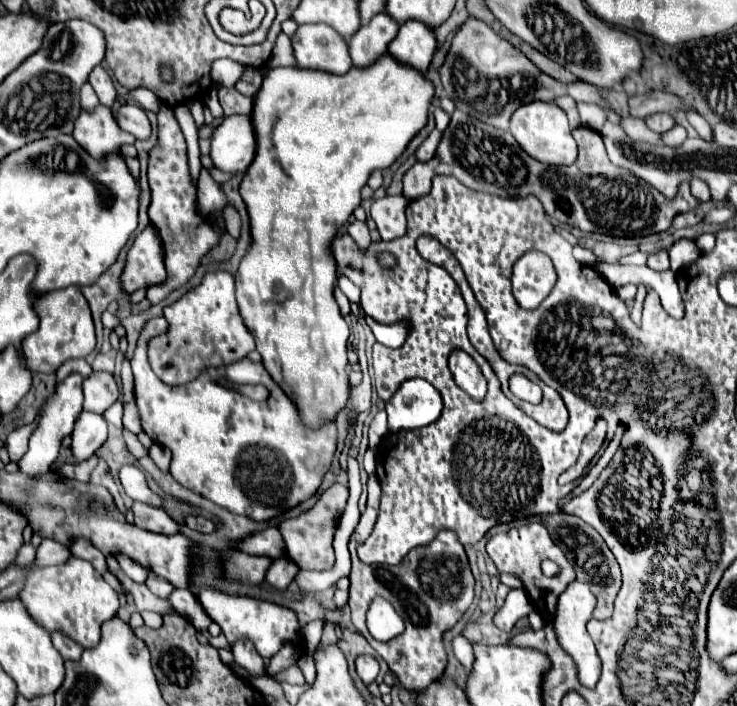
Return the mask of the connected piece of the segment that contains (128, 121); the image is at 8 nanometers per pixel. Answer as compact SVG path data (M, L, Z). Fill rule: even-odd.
M123 105L117 115L115 115L117 125L131 133L135 139L147 139L151 135L151 125L149 119L145 115L145 111L141 107L133 107L133 105Z

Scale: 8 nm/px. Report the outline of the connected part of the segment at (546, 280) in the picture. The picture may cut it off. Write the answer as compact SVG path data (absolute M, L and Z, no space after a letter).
M527 251L513 265L513 295L523 309L535 309L551 293L557 275L545 253Z

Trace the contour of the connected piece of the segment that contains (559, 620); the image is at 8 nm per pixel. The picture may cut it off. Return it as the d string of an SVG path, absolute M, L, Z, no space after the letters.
M573 581L565 593L559 597L559 603L557 603L557 617L555 617L555 631L557 631L557 639L559 643L563 645L563 649L575 659L577 663L577 669L579 669L579 679L581 683L585 683L585 687L593 687L599 679L599 657L597 657L597 651L595 651L595 645L591 645L591 637L587 635L587 621L591 619L591 613L595 609L595 595L591 593L589 585L585 583L579 583L579 581Z

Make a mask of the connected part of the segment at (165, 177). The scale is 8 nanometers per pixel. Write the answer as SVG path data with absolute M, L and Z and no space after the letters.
M173 109L157 111L157 135L159 141L149 153L149 185L151 185L151 207L149 221L161 235L165 267L169 271L169 283L161 287L147 289L147 299L151 305L161 303L171 291L183 287L197 271L201 259L219 245L219 233L213 229L209 217L201 215L197 209L197 185L189 175L187 165L187 145L181 127L173 115Z

